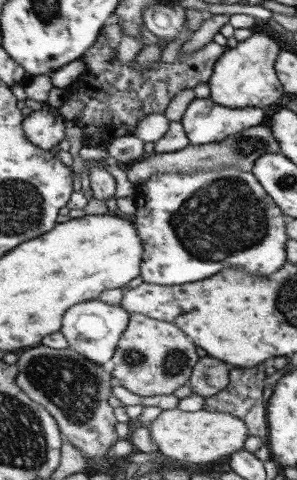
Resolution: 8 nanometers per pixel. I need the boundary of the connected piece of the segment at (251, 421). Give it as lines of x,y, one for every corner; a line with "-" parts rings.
256,365
250,369
230,367
229,382
216,395
206,397
203,403
203,409
209,410
210,413
229,413
237,417
248,430
250,436
256,436
265,440
267,436
266,410
265,402
262,400
262,389
265,385
264,365

